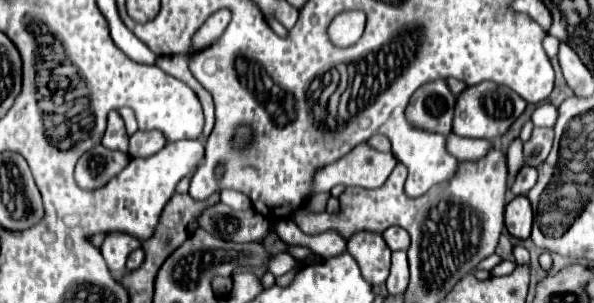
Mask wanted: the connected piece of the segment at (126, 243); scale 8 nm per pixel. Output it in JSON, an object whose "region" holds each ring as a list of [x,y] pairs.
{"region":[[[111,232],[105,242],[103,242],[103,248],[101,248],[101,254],[111,270],[111,274],[115,279],[119,279],[119,276],[127,274],[126,268],[127,256],[129,252],[133,252],[135,248],[141,248],[141,242],[129,234],[121,234],[121,232]]]}

